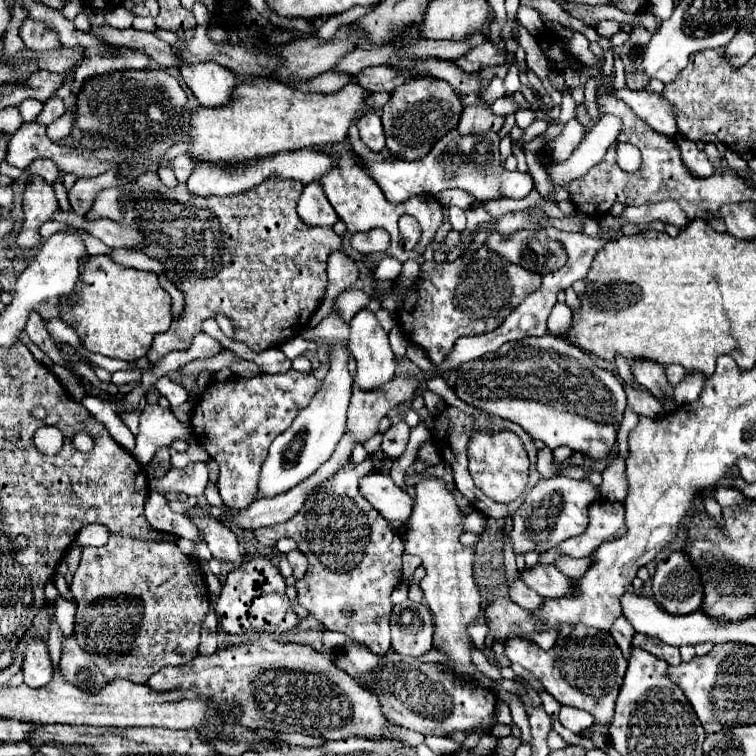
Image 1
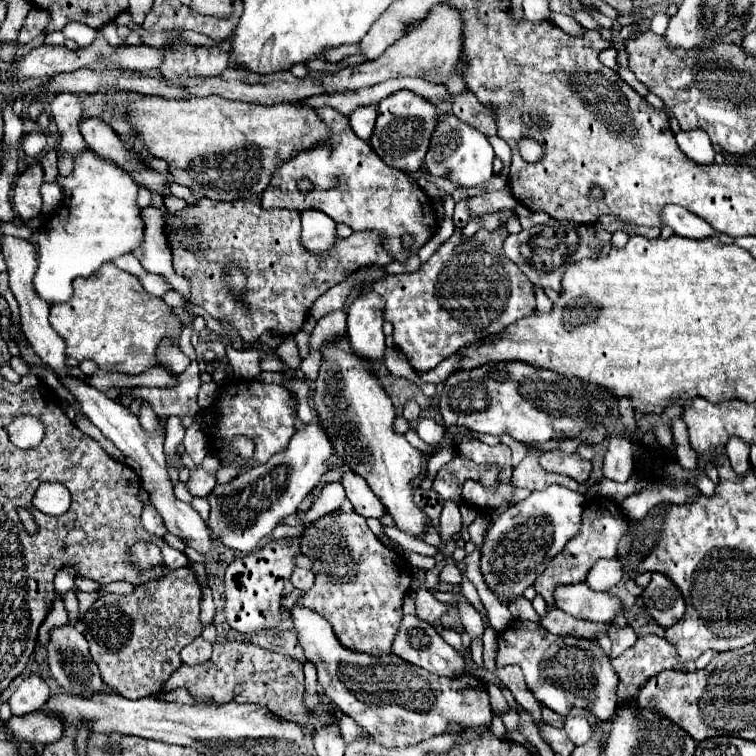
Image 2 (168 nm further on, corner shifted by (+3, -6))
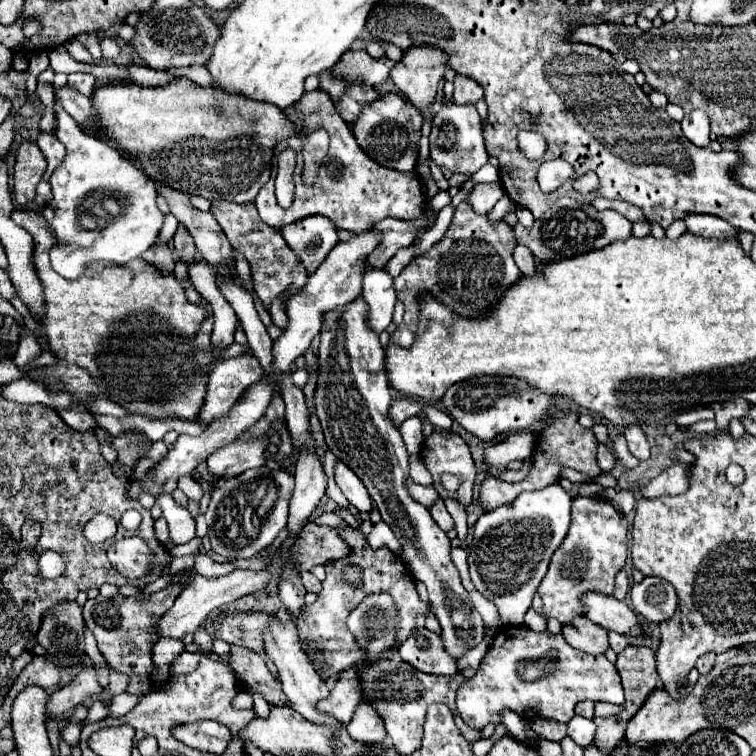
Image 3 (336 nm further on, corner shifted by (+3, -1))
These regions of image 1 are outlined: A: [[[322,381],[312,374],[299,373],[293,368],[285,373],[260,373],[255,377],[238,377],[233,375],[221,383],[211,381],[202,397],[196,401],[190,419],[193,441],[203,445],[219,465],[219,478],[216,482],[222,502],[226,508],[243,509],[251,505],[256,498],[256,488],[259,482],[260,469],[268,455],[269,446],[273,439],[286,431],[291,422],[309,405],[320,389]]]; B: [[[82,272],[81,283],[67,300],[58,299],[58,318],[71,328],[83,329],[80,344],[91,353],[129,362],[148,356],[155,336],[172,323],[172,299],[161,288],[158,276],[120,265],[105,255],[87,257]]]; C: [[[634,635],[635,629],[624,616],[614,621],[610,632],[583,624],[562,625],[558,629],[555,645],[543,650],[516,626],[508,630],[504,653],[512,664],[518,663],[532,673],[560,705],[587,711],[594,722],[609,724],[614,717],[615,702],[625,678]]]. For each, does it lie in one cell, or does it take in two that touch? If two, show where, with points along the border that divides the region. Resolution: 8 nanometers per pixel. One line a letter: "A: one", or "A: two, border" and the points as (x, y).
A: one
B: one
C: two, border (610, 632), (615, 644), (627, 660)

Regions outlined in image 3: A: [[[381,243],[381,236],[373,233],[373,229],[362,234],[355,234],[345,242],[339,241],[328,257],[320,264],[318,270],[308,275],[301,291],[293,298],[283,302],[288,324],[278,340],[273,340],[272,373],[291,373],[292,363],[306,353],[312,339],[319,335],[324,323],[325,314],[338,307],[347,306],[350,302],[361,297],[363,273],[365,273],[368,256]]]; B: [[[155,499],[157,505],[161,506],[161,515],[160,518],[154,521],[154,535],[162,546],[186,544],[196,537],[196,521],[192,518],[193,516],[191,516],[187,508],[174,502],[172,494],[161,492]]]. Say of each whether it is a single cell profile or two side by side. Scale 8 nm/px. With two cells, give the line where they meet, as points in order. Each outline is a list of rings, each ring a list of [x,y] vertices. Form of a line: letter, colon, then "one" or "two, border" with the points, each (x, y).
A: one
B: two, border (161, 515), (168, 527), (168, 542), (170, 545)

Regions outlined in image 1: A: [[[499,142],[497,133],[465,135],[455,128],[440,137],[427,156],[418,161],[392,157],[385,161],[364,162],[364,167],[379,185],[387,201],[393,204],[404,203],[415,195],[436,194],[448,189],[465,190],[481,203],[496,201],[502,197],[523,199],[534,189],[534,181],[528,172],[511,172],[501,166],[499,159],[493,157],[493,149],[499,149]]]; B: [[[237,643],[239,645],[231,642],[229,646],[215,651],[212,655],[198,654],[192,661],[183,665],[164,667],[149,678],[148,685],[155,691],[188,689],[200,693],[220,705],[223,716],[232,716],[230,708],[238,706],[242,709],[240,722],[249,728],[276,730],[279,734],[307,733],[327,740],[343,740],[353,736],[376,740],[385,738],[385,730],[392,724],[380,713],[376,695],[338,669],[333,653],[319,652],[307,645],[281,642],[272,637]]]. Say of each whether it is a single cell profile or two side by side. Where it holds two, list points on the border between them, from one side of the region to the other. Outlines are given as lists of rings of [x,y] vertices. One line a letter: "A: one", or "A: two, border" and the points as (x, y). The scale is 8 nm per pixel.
A: one
B: one

